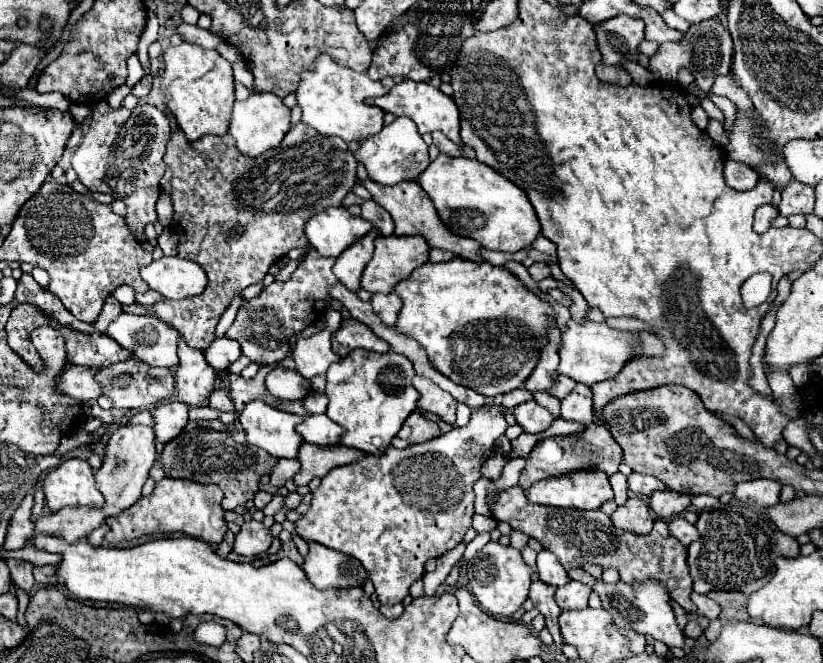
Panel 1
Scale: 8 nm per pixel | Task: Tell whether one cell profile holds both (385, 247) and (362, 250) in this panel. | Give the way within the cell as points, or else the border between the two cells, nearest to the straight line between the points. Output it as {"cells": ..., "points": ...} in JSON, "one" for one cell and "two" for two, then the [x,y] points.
{"cells":"two","points":[[361,288],[362,274],[368,262],[372,259],[375,252],[375,241],[379,235]]}

